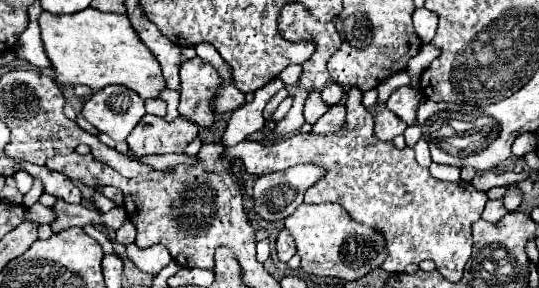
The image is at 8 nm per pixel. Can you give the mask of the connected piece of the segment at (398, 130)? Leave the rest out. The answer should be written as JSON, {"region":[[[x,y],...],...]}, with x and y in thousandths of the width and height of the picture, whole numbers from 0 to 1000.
{"region":[[[707,378],[696,399],[696,476],[703,476],[707,490],[725,490],[737,469],[748,469],[748,455],[755,448],[755,434],[722,378]]]}

